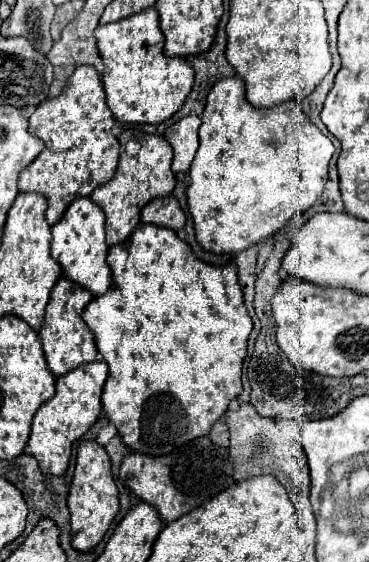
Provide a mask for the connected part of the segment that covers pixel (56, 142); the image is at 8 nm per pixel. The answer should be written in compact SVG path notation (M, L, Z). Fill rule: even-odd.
M78 66L74 70L74 74L70 76L68 84L64 86L62 94L42 102L30 116L30 132L34 136L42 138L46 148L36 156L36 160L32 164L28 164L20 172L18 188L20 188L20 192L38 192L38 194L46 196L46 200L48 200L46 220L50 226L54 226L62 218L64 210L72 204L74 198L90 196L94 192L94 188L98 188L100 184L114 178L114 172L118 166L120 144L118 144L118 138L112 134L112 126L114 126L114 116L112 116L110 108L106 106L106 94L104 94L100 76L92 66Z

